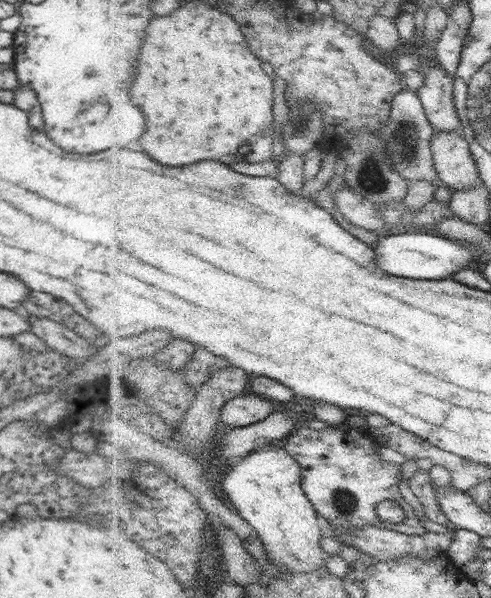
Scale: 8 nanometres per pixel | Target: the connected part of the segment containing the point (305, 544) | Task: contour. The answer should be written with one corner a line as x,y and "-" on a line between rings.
272,444
247,456
225,477
224,491
241,516
253,527
265,544
269,559
293,573
313,573
328,567
329,555
321,543
329,533
316,505
304,488
304,468
281,445

